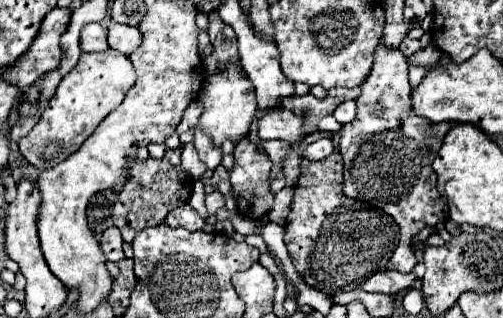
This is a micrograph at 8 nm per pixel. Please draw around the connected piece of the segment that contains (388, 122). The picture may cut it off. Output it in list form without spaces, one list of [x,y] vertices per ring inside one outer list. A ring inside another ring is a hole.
[[[381,43],[375,47],[373,67],[361,89],[363,91],[357,99],[357,117],[341,127],[339,151],[345,163],[343,193],[383,209],[397,221],[401,241],[393,251],[387,269],[409,273],[417,265],[411,251],[411,239],[425,225],[437,225],[439,221],[449,219],[449,207],[437,191],[437,179],[431,163],[453,123],[435,125],[413,111],[411,87],[407,81],[407,59],[395,47]]]

